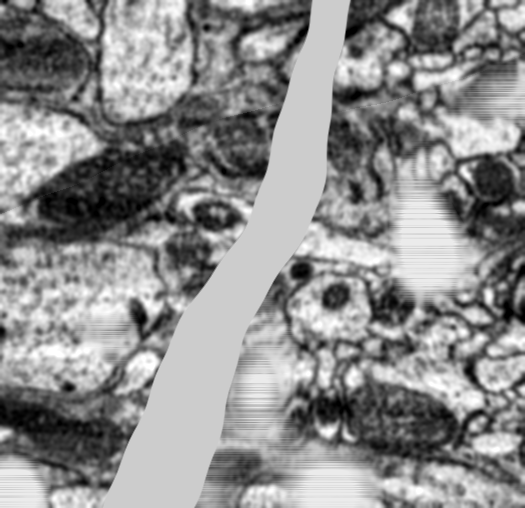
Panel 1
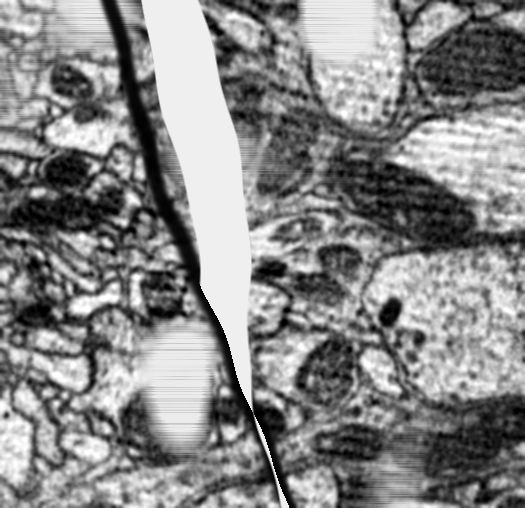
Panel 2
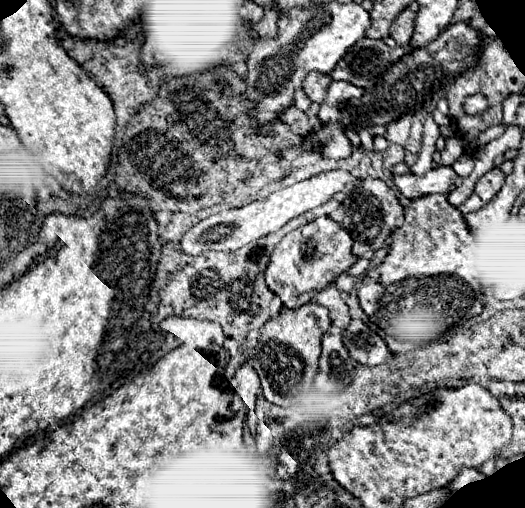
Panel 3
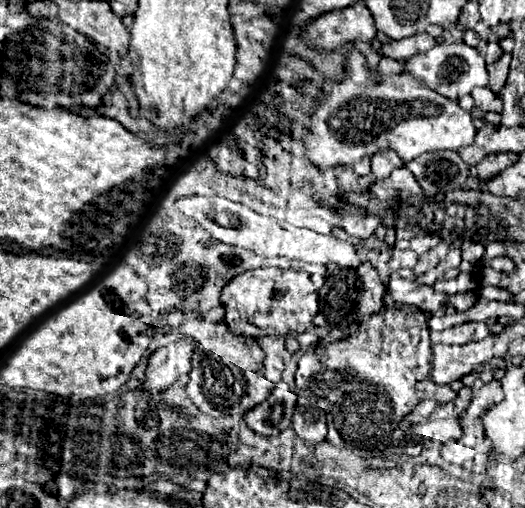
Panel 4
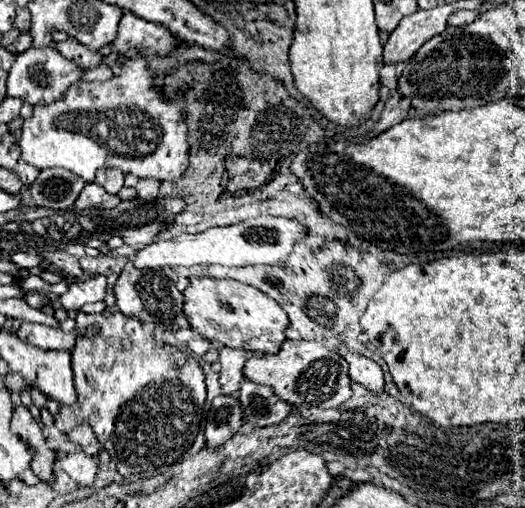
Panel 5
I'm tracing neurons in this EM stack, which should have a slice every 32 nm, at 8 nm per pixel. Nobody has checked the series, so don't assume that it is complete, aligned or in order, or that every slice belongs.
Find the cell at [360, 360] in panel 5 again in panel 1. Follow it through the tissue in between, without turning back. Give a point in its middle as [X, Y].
[142, 367]

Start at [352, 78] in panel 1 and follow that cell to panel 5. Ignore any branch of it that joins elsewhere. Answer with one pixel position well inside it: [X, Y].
[134, 32]

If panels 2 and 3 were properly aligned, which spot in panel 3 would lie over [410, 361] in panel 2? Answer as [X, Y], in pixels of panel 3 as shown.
[233, 438]

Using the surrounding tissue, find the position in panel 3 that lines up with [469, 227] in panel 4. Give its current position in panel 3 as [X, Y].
[423, 92]

